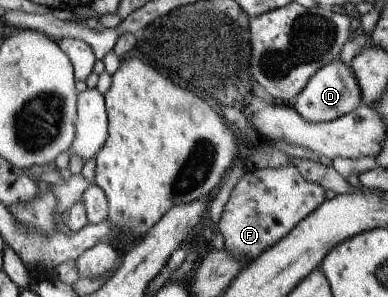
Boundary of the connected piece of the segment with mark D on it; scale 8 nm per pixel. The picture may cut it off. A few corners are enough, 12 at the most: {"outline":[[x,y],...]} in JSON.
{"outline":[[338,58],[320,67],[292,109],[308,123],[354,111],[360,89]]}

